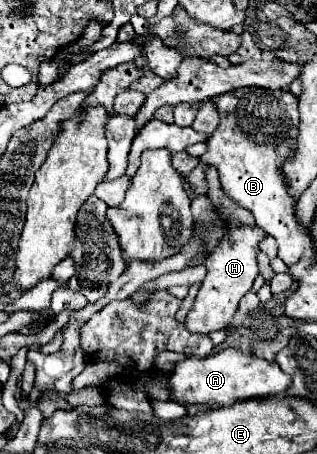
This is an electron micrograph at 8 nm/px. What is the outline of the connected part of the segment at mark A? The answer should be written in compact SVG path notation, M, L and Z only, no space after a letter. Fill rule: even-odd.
M235 347L221 349L203 359L187 357L185 361L177 363L177 367L169 377L171 401L177 401L181 405L215 403L217 407L227 407L239 399L251 399L251 397L259 399L259 397L279 395L289 389L289 383L293 383L293 379L289 379L289 375L285 375L275 361L269 363L267 359L261 359L253 353L243 353Z

